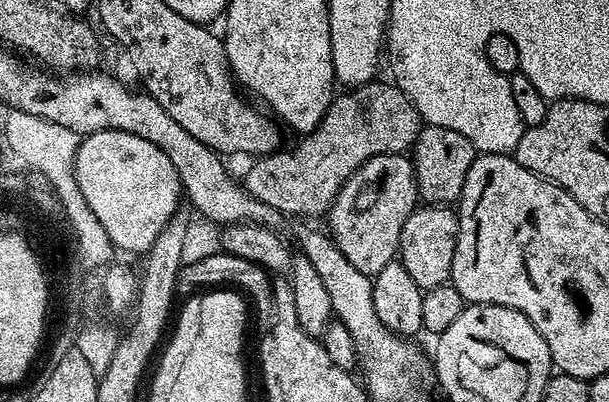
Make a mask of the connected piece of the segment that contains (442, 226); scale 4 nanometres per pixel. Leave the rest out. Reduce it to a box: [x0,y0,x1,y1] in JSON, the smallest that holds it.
[397,204,458,291]

